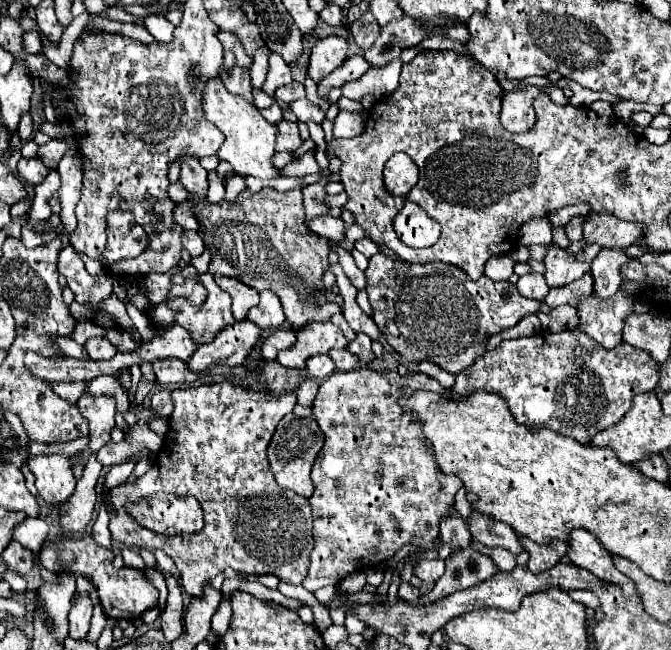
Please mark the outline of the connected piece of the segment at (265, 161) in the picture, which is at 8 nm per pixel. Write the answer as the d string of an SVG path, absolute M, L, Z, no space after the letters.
M221 75L209 77L203 81L203 99L201 109L209 121L213 121L225 135L225 143L217 151L219 161L227 161L237 173L253 175L259 179L275 179L281 177L281 171L273 167L271 157L275 153L275 139L277 139L277 127L267 123L259 109L251 105L249 101L243 101L243 97L233 95L227 91L227 87L221 81Z

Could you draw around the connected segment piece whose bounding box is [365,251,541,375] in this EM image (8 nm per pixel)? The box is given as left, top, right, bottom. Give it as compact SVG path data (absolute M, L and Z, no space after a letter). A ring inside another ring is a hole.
M379 251L369 259L365 275L367 297L375 309L373 321L387 343L405 361L431 361L453 375L483 357L491 335L513 327L541 307L539 301L519 295L509 281L491 281L485 275L471 281L461 269L441 261L409 265Z

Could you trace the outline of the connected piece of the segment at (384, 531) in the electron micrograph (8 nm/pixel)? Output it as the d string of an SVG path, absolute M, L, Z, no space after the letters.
M353 369L353 371L335 371L331 377L327 377L327 381L321 383L319 395L313 401L313 417L319 423L321 431L325 433L325 447L319 453L315 465L313 465L313 485L315 485L315 493L309 499L311 509L313 509L313 539L315 539L315 549L311 551L311 567L307 577L303 579L303 587L307 591L317 591L325 585L333 585L337 587L339 581L343 581L349 573L365 569L365 567L373 567L373 565L381 565L383 561L391 559L403 545L413 543L417 547L433 547L435 537L439 535L439 523L441 517L449 513L451 505L453 505L453 497L455 493L463 487L463 481L459 481L459 477L451 477L447 473L439 473L439 465L435 465L435 459L431 457L431 449L427 449L427 445L423 445L423 425L419 425L419 421L411 421L411 409L403 409L399 405L399 397L409 397L415 391L435 391L441 397L451 399L451 391L443 389L439 385L439 381L423 375L423 373L411 373L411 375L399 375L397 371L373 371L373 369Z

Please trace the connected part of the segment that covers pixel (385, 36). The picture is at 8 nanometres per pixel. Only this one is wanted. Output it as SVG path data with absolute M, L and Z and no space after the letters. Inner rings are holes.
M405 15L403 19L393 21L393 23L389 23L389 25L385 25L385 27L381 29L381 35L379 35L379 39L375 41L375 45L373 45L369 51L365 51L365 59L367 59L373 67L385 67L389 61L401 57L401 51L403 51L403 49L407 49L407 47L417 47L423 39L427 39L427 37L431 37L431 35L435 35L435 25L427 25L425 21L415 21L413 17L407 17L407 15Z

